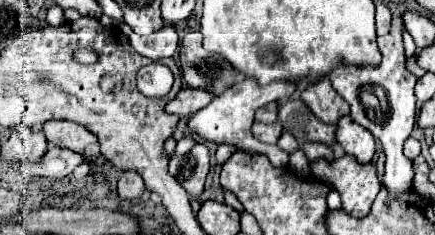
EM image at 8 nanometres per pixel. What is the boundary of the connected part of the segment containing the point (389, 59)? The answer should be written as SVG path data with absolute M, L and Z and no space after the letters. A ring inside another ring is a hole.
M393 17L391 31L385 37L377 37L379 49L383 53L383 61L377 69L371 67L339 67L329 75L333 89L351 105L351 117L365 129L373 133L375 139L381 141L383 151L387 155L383 183L391 189L391 195L397 197L411 187L413 181L413 165L411 159L403 155L403 143L411 135L415 123L417 99L413 95L413 87L417 77L411 75L405 67L405 51L401 41L403 21L401 17Z

